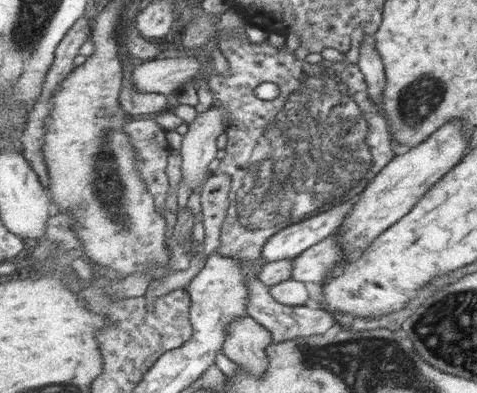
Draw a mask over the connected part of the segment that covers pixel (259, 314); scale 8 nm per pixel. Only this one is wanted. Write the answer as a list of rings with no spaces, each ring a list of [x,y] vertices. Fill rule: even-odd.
[[[251,275],[247,284],[250,288],[250,301],[248,304],[248,313],[256,321],[267,327],[273,333],[273,341],[280,343],[290,341],[299,337],[312,337],[313,335],[324,335],[326,332],[334,330],[333,325],[338,323],[336,317],[328,310],[311,309],[306,306],[288,306],[282,305],[276,301],[276,298],[269,292],[267,286],[258,275]]]

